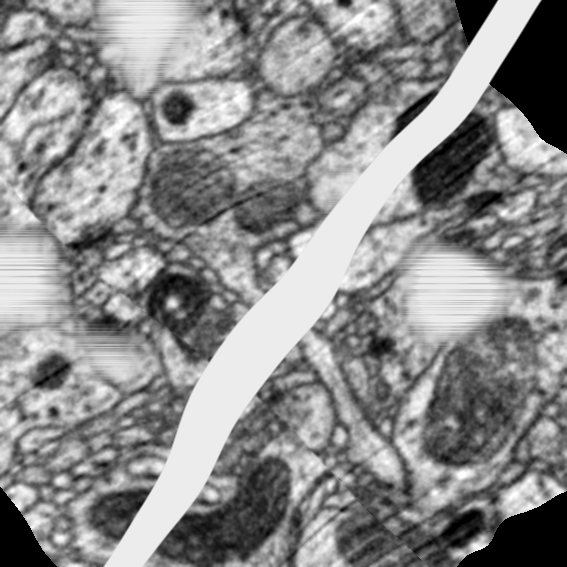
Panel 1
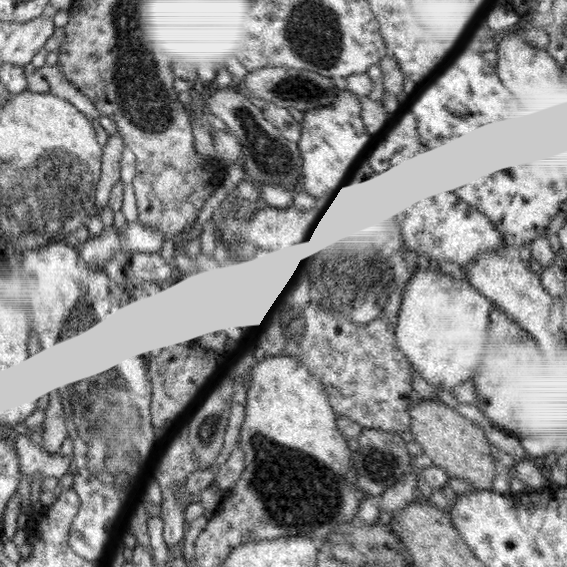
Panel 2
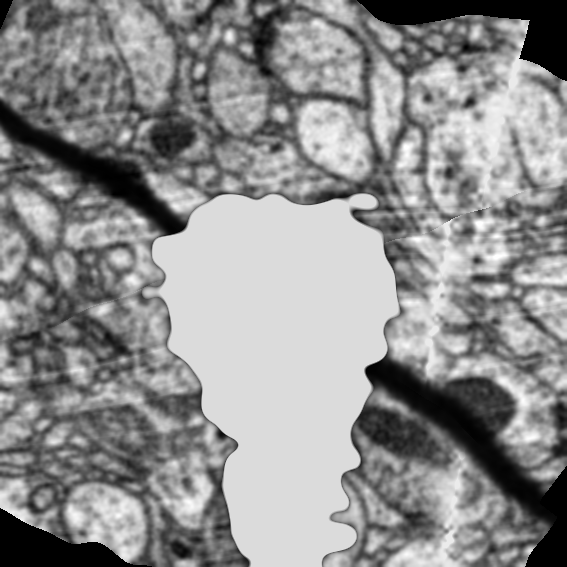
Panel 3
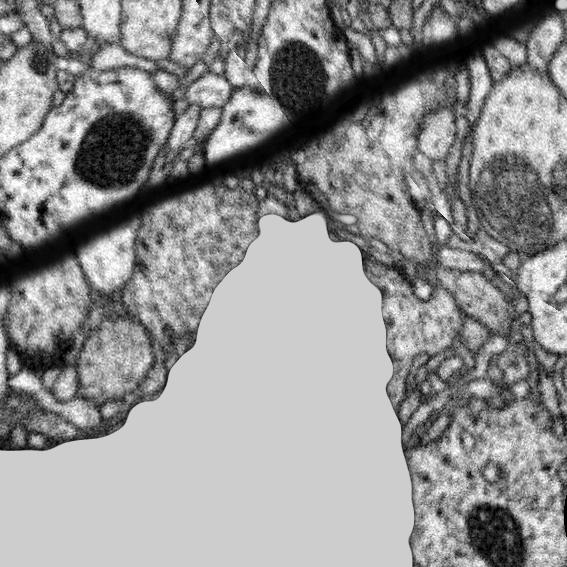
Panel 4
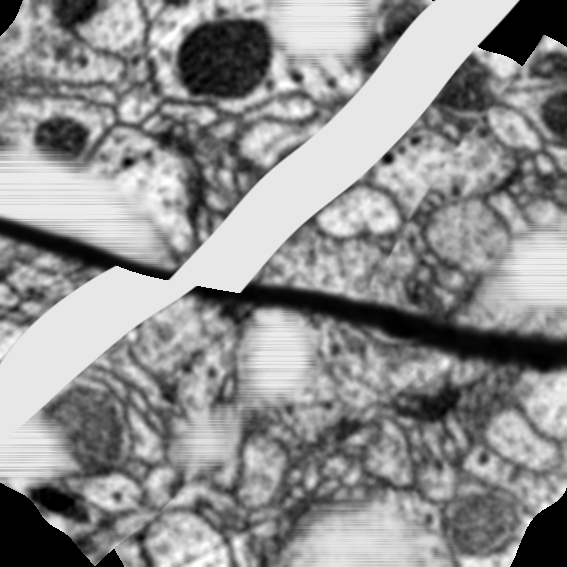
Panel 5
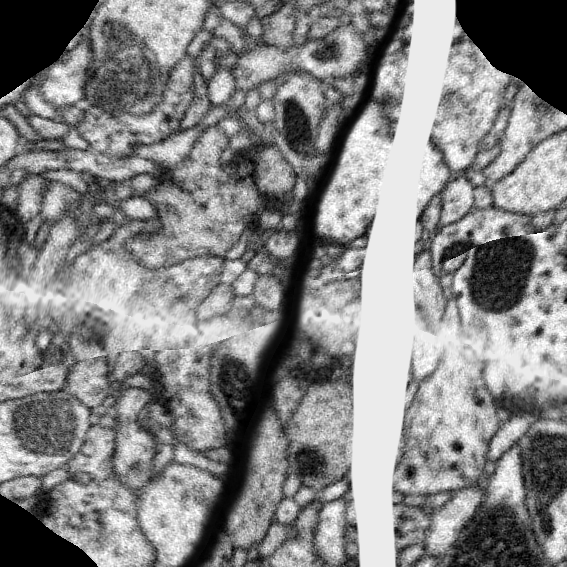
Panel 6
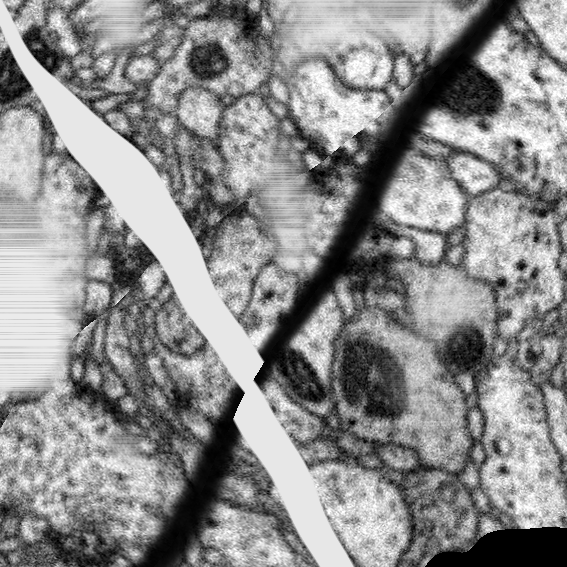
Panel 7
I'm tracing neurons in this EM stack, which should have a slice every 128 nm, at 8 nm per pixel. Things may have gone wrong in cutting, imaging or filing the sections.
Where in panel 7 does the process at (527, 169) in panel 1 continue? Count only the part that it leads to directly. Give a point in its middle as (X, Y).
(372, 520)

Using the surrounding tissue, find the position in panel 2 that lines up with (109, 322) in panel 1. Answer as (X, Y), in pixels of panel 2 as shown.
(333, 108)

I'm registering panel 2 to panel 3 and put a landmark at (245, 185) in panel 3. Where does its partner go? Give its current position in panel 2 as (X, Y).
(348, 379)

